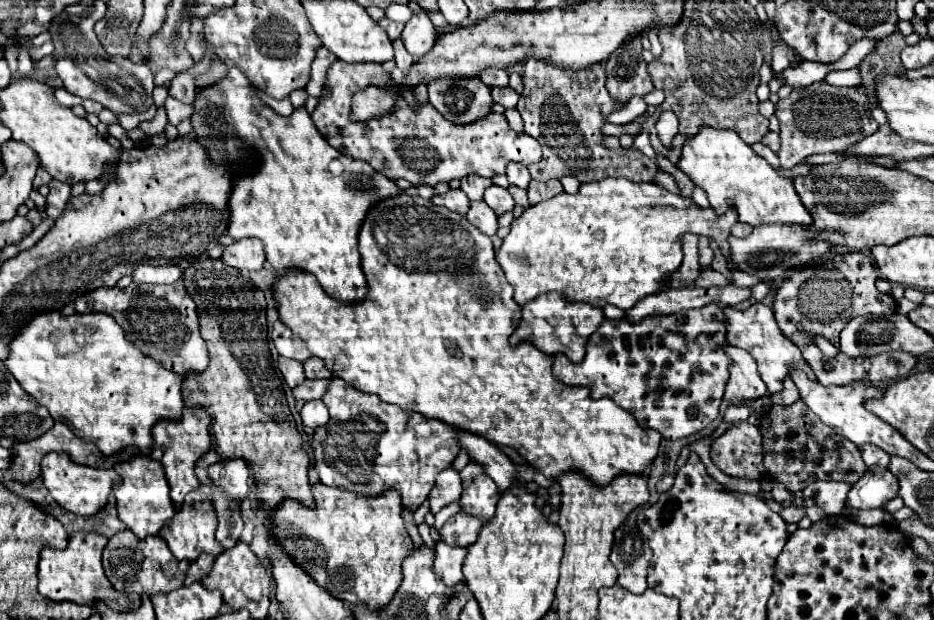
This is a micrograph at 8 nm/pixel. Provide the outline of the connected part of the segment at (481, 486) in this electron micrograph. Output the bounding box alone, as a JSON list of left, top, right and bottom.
[460,475,500,523]

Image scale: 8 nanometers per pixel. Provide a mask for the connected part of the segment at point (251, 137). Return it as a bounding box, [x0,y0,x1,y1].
[192,69,408,305]

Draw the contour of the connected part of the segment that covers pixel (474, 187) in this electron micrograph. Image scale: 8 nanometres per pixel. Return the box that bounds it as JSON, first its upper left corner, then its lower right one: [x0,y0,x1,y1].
[460,175,492,201]

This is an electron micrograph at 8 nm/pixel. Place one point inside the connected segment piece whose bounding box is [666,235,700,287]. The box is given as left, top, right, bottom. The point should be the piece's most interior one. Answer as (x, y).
(690, 269)

